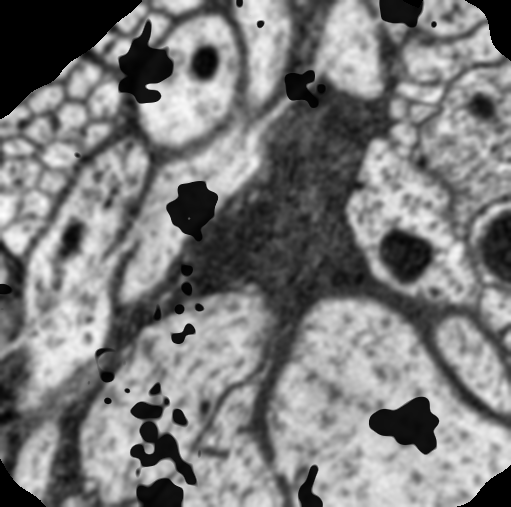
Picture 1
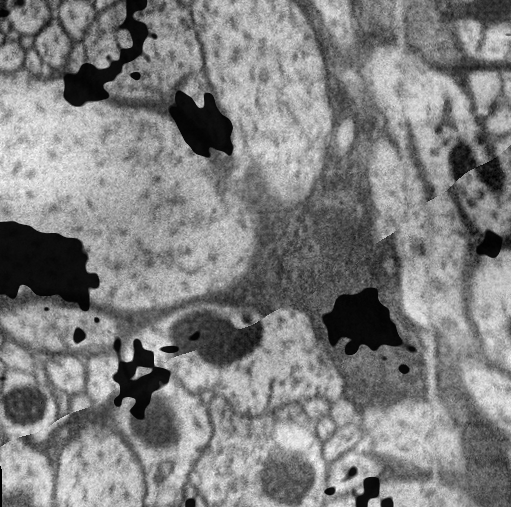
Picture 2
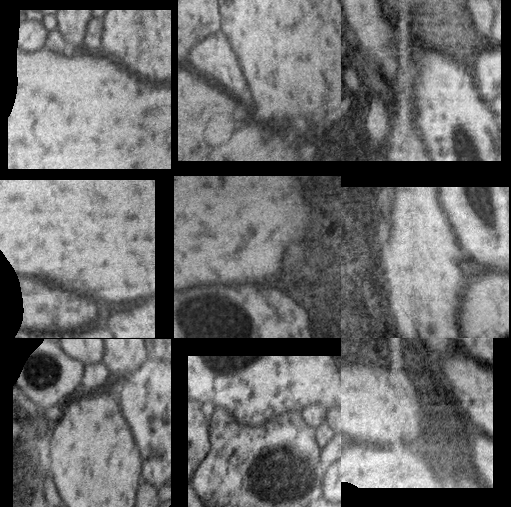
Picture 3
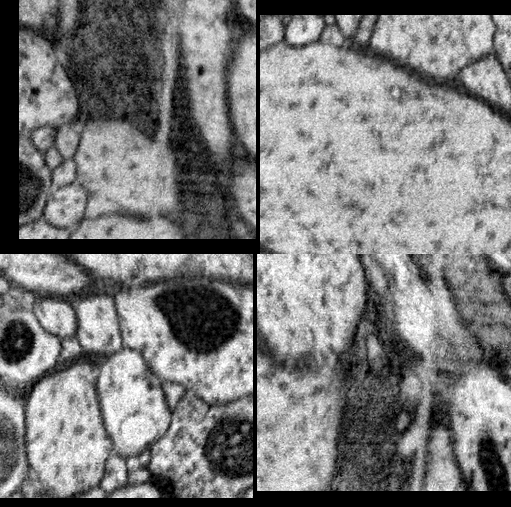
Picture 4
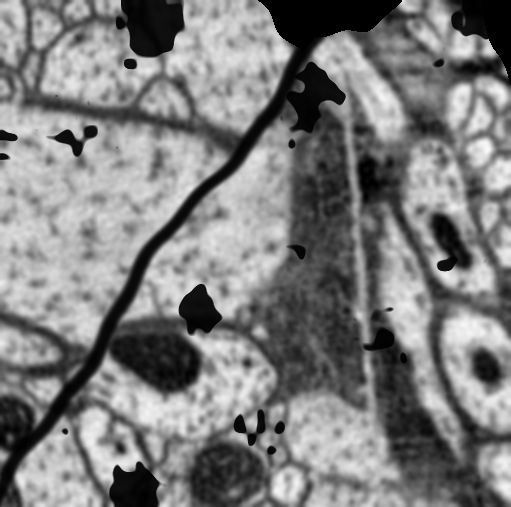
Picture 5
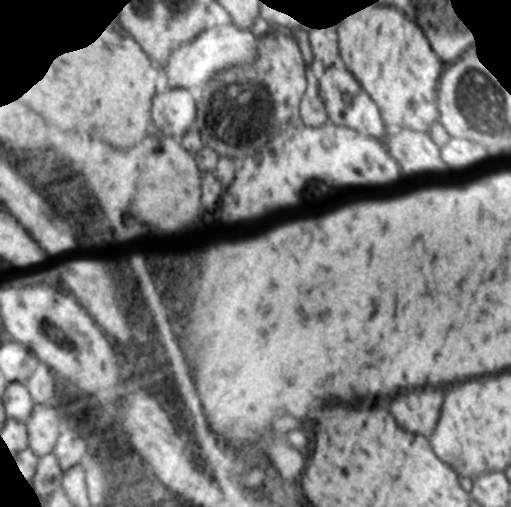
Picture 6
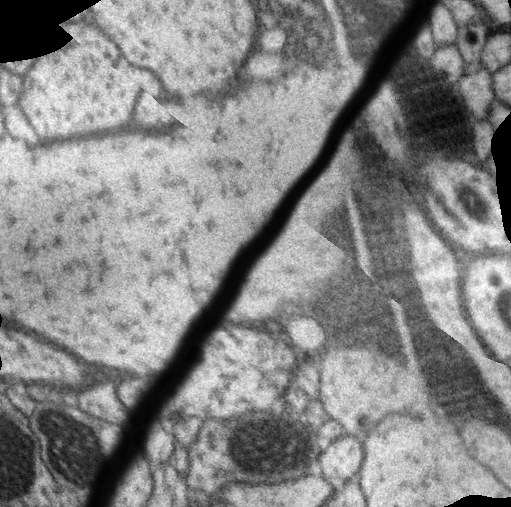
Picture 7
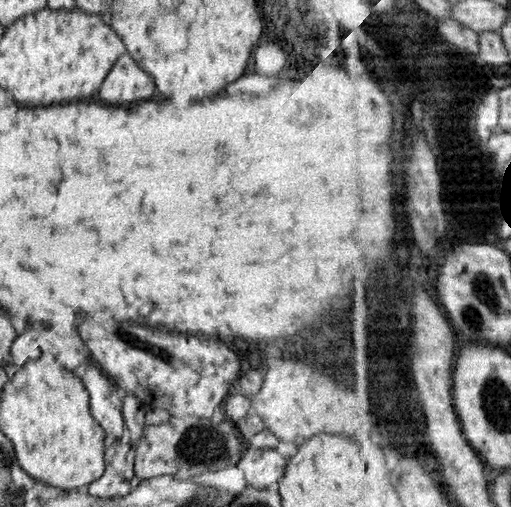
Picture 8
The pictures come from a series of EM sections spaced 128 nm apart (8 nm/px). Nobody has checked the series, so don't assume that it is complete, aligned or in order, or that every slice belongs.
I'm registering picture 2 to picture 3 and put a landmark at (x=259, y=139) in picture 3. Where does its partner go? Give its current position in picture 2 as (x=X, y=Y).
(x=242, y=168)

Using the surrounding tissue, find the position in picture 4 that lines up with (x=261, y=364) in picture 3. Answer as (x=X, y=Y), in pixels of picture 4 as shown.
(x=230, y=347)

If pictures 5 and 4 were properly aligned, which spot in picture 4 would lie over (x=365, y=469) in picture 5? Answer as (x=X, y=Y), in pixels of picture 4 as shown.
(x=144, y=197)

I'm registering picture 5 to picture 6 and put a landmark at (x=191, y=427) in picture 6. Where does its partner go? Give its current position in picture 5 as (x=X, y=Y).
(x=359, y=131)

